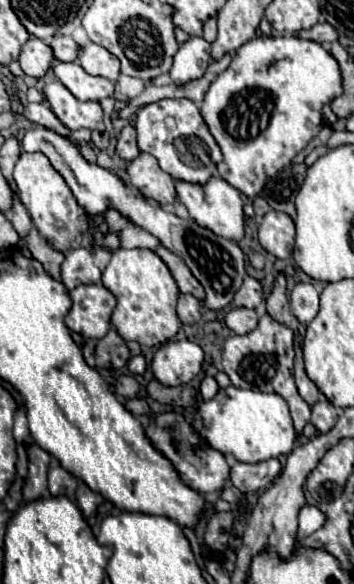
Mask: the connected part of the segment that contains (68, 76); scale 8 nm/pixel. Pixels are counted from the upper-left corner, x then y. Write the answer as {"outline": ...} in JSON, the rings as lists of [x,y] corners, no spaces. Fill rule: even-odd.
{"outline":[[[58,62],[54,68],[56,78],[78,98],[78,100],[104,100],[114,94],[114,84],[102,76],[88,74],[80,64]]]}

